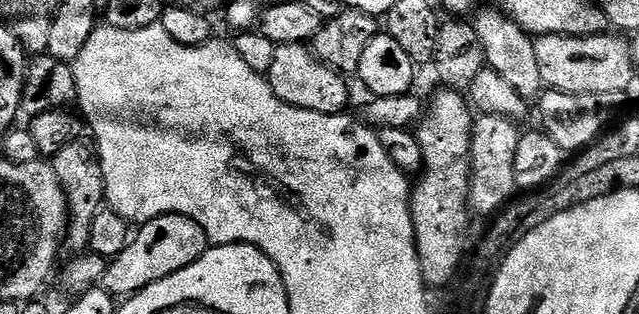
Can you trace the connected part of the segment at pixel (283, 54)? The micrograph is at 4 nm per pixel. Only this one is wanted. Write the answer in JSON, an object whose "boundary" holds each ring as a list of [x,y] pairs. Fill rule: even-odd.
{"boundary":[[[301,43],[278,44],[269,72],[269,82],[275,96],[294,107],[326,115],[337,115],[348,110],[348,80],[340,75],[335,68],[322,63],[310,46]]]}

